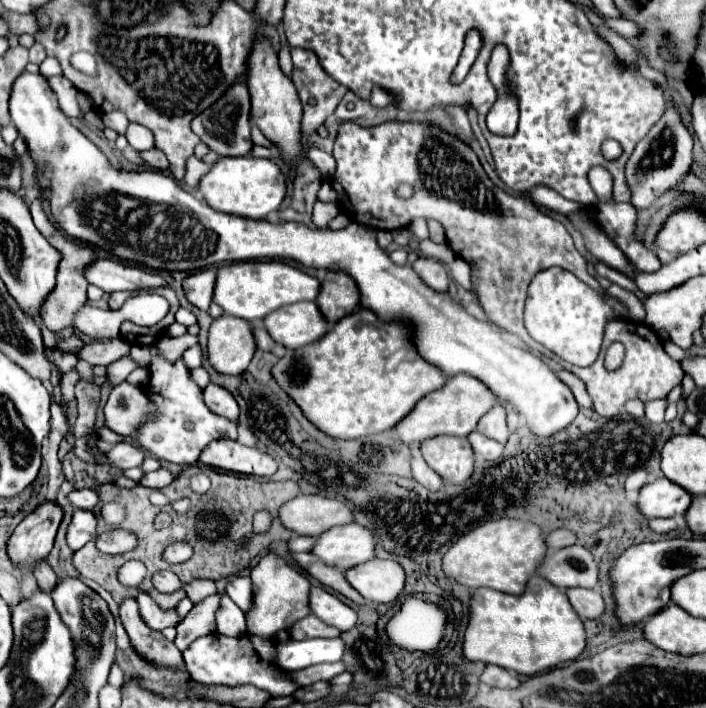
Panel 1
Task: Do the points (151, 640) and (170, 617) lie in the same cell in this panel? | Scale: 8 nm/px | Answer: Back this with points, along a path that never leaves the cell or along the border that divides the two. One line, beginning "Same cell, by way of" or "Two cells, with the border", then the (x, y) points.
Two cells, with the border (136, 597), (136, 600), (139, 604), (140, 614), (142, 615), (144, 622), (152, 630), (163, 631)

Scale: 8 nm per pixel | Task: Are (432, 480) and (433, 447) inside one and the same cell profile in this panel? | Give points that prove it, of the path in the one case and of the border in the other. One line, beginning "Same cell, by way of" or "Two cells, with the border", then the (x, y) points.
Two cells, with the border (420, 445), (424, 460), (436, 474), (442, 477), (445, 483)

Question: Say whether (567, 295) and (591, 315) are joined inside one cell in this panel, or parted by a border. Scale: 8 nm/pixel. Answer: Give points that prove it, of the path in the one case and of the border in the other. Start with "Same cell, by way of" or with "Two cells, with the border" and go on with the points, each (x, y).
Same cell, by way of (595, 308)

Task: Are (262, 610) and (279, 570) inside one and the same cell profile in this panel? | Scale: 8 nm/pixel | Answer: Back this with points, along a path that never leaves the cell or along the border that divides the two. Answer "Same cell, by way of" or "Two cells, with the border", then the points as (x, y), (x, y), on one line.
Same cell, by way of (274, 589)

